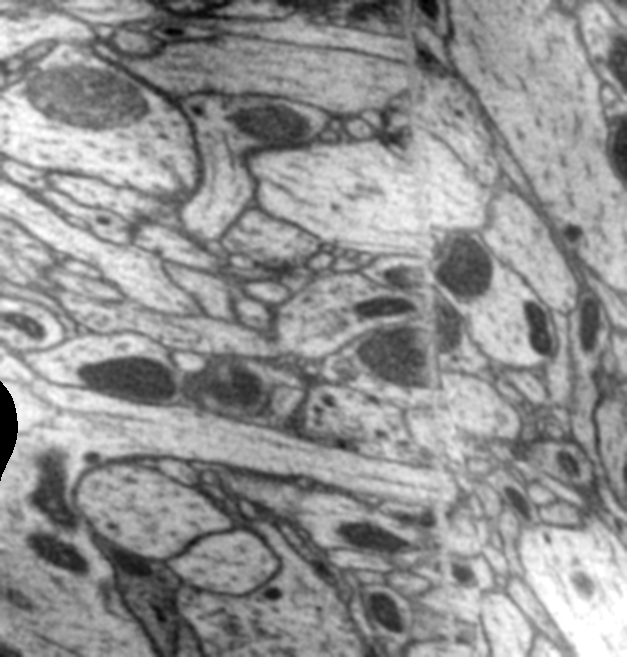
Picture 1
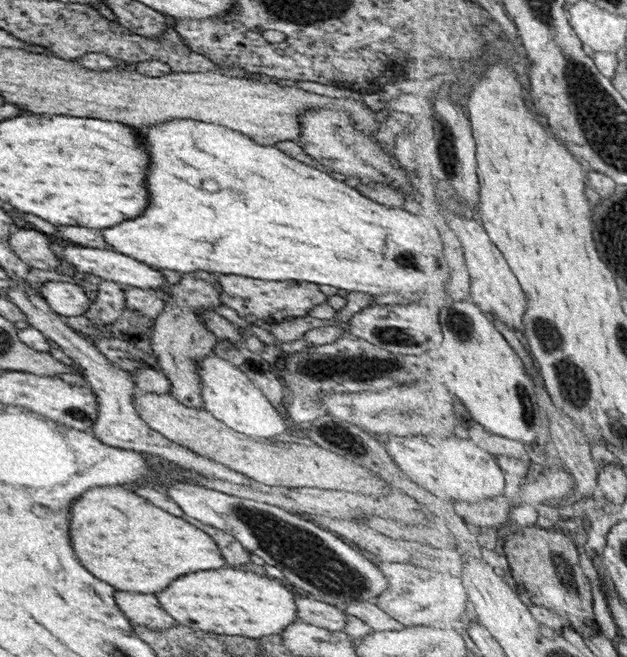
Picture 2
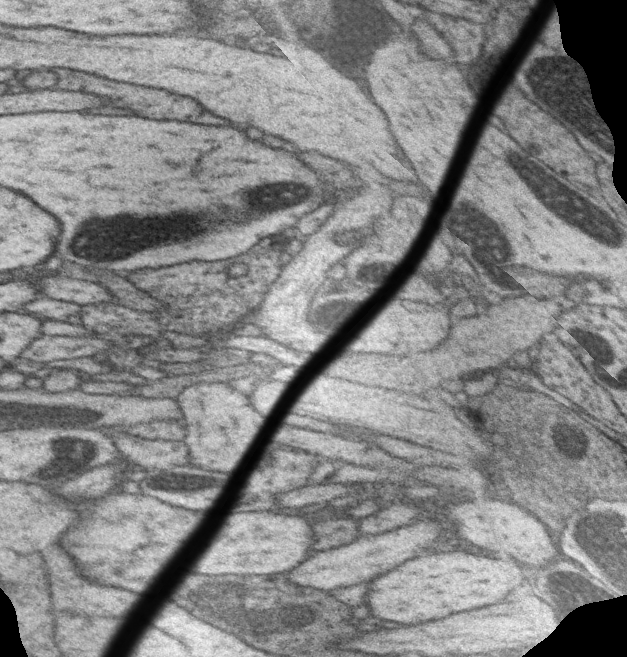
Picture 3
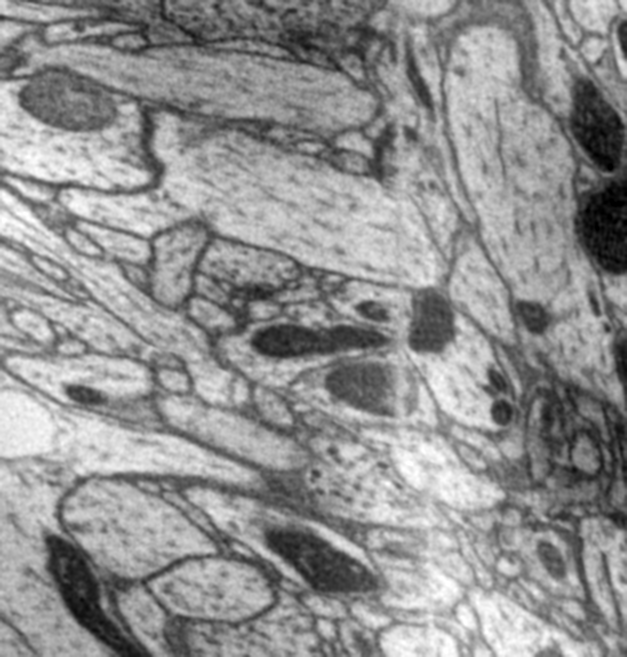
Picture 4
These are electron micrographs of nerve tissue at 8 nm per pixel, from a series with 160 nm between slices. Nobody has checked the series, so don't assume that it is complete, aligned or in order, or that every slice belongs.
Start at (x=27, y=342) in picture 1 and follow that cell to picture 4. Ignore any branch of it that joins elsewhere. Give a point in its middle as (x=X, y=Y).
(x=37, y=327)

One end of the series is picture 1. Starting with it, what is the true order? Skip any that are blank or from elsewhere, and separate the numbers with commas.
1, 4, 2, 3

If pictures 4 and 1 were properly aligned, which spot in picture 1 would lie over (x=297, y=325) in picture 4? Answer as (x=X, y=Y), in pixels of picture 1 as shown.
(x=324, y=302)

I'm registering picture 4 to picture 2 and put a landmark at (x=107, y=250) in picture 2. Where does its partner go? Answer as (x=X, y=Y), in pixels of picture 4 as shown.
(x=79, y=214)

